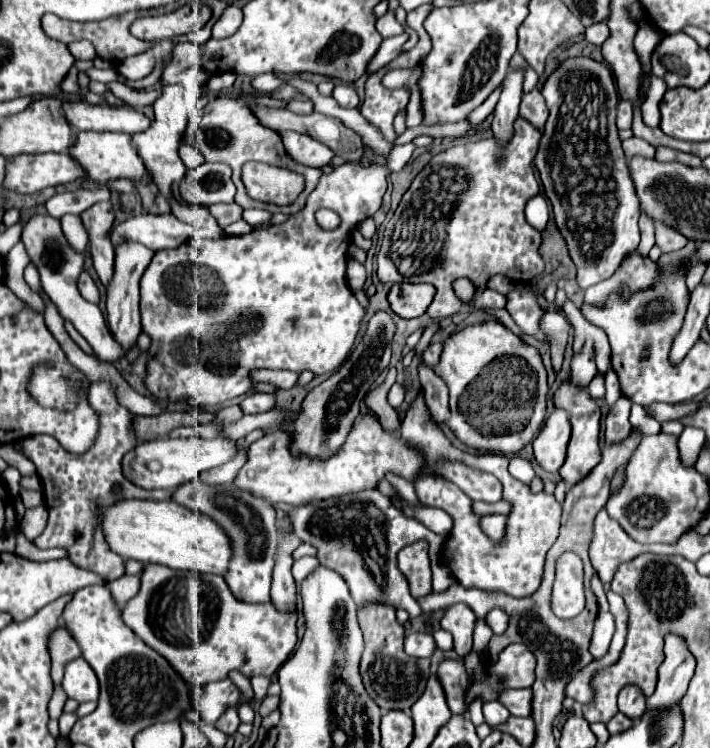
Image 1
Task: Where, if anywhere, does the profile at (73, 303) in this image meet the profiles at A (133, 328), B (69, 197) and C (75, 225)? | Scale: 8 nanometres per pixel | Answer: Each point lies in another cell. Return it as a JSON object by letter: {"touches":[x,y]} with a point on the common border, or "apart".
{"A":{"touches":[113,336]},"B":{"touches":[51,215]},"C":{"touches":[66,238]}}

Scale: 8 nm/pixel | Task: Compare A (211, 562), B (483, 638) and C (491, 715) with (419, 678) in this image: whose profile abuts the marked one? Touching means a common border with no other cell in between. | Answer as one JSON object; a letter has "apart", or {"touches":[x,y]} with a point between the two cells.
{"A":"apart","B":"apart","C":"apart"}

